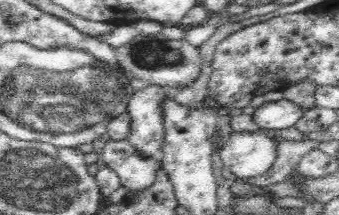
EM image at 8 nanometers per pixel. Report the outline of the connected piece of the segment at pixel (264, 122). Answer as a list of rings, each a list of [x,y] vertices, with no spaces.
[[[285,97],[279,101],[264,103],[257,107],[253,114],[253,122],[264,130],[281,132],[294,124],[304,115],[305,110],[299,108]]]

